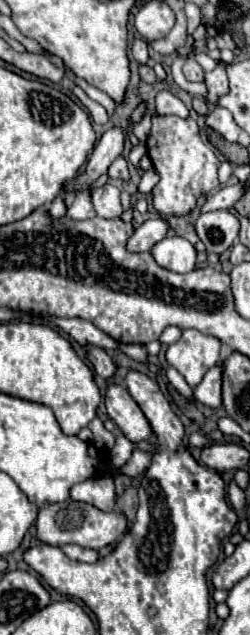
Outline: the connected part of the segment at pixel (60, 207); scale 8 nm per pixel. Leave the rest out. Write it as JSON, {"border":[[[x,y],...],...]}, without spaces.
{"border":[[[58,195],[58,197],[52,201],[48,213],[50,213],[50,217],[54,217],[54,219],[66,215],[66,201],[64,201],[64,195]]]}

